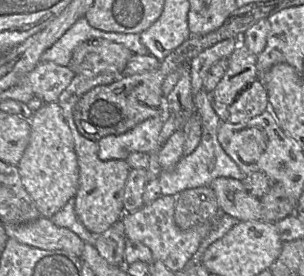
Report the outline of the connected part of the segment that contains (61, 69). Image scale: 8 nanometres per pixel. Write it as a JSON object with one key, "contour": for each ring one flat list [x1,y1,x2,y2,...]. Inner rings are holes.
{"contour":[[41,61,21,79,18,86,31,88,34,97,40,98,44,103,53,103,58,101,74,76,74,72,68,66]]}

